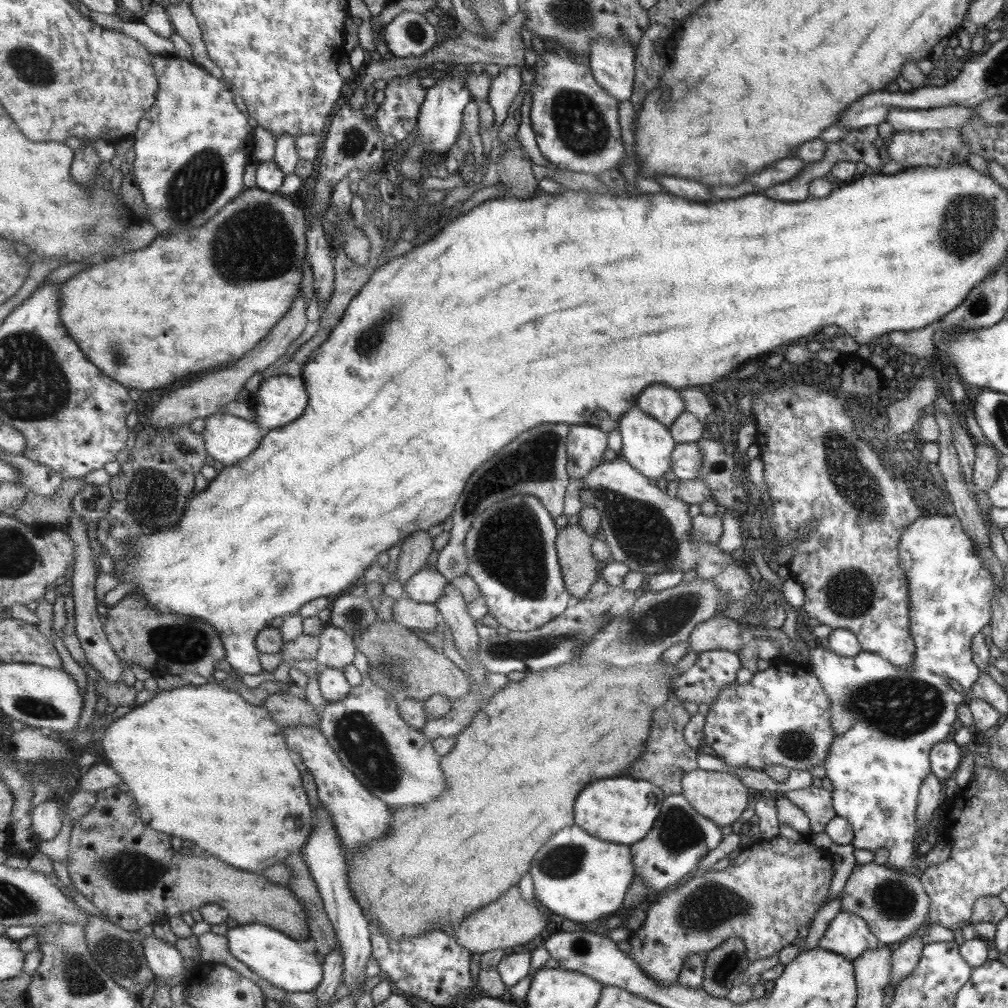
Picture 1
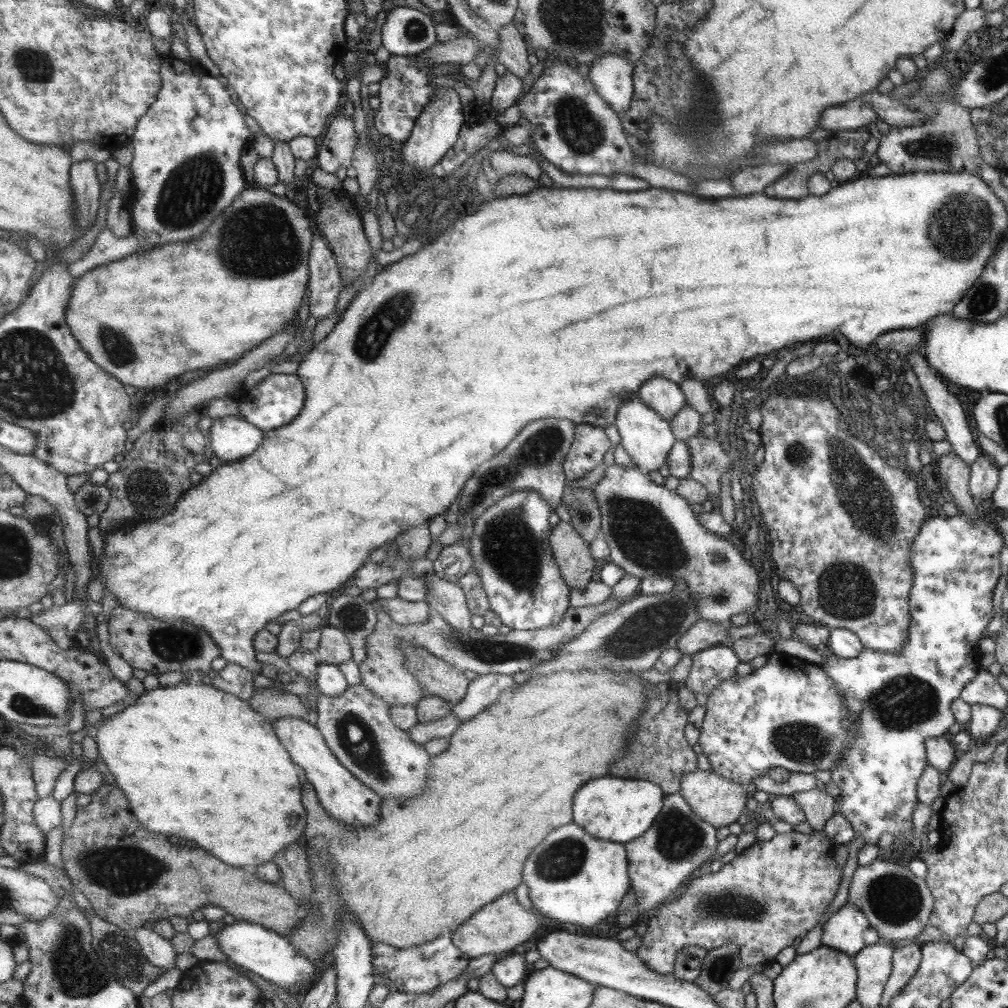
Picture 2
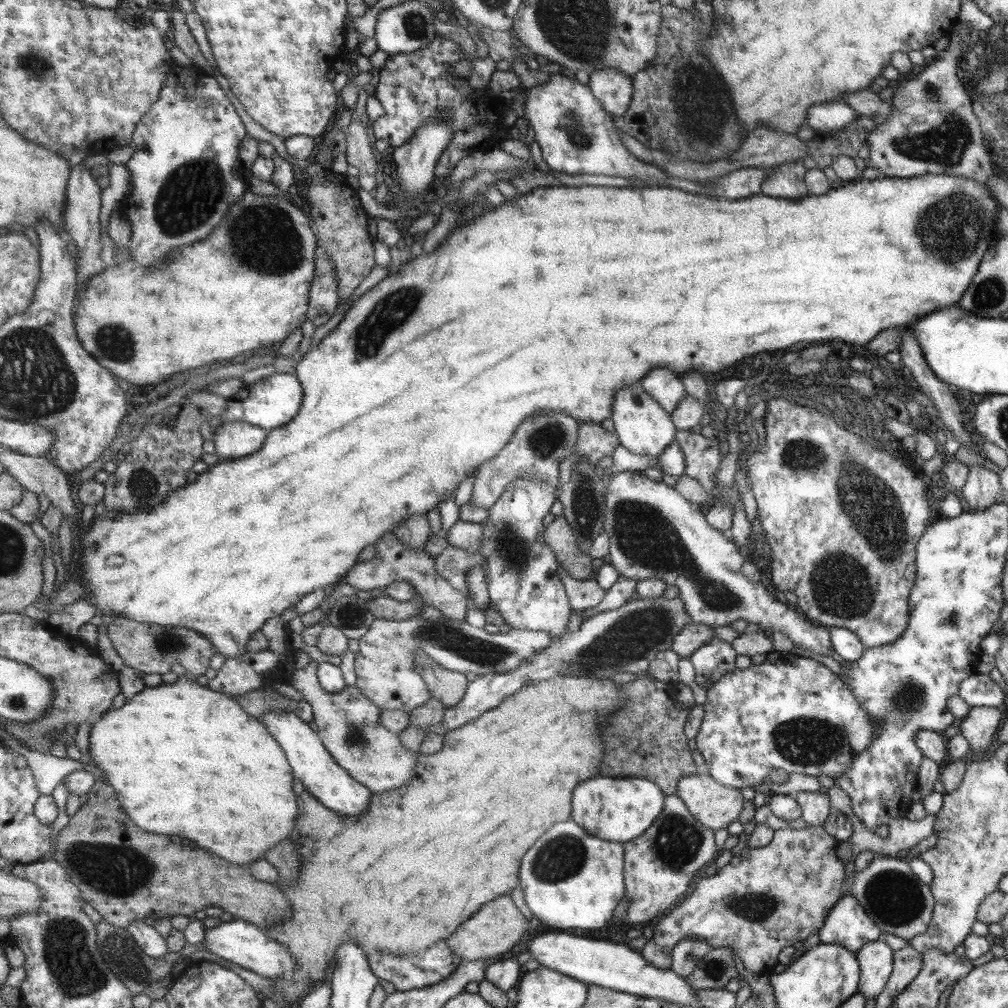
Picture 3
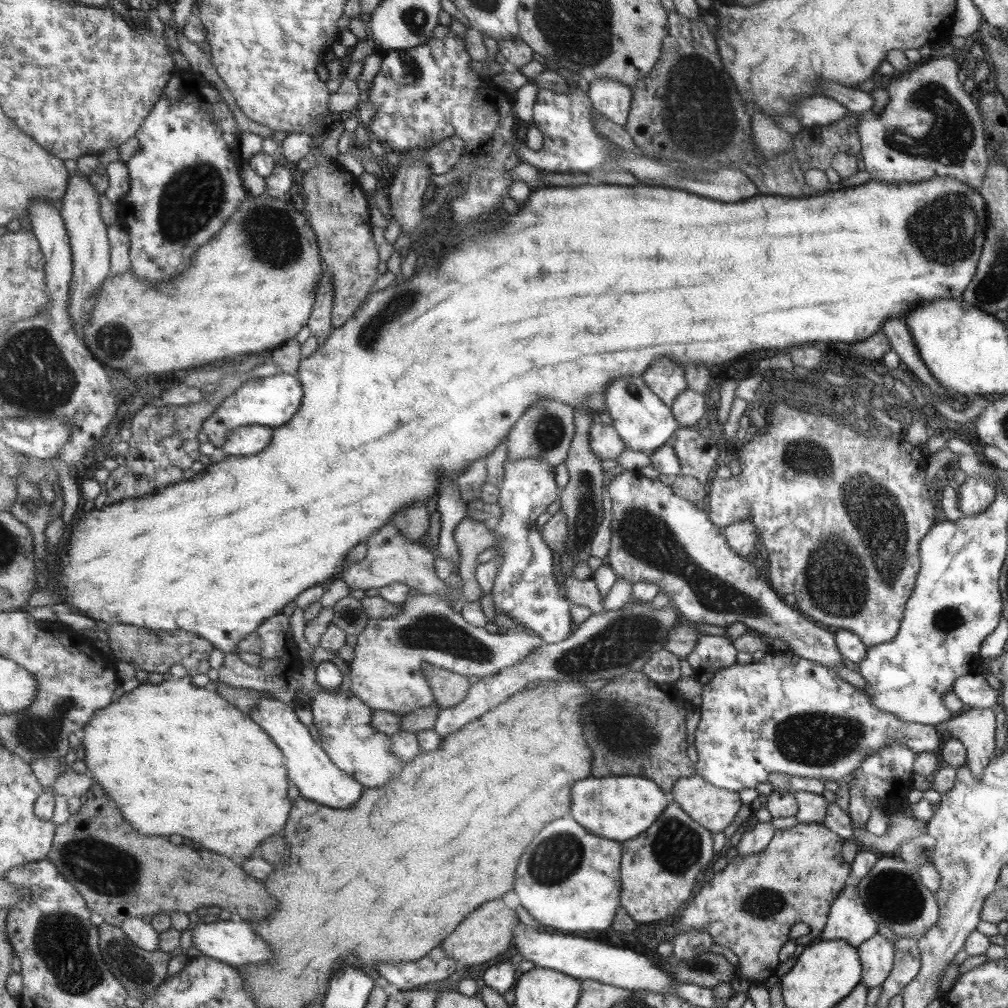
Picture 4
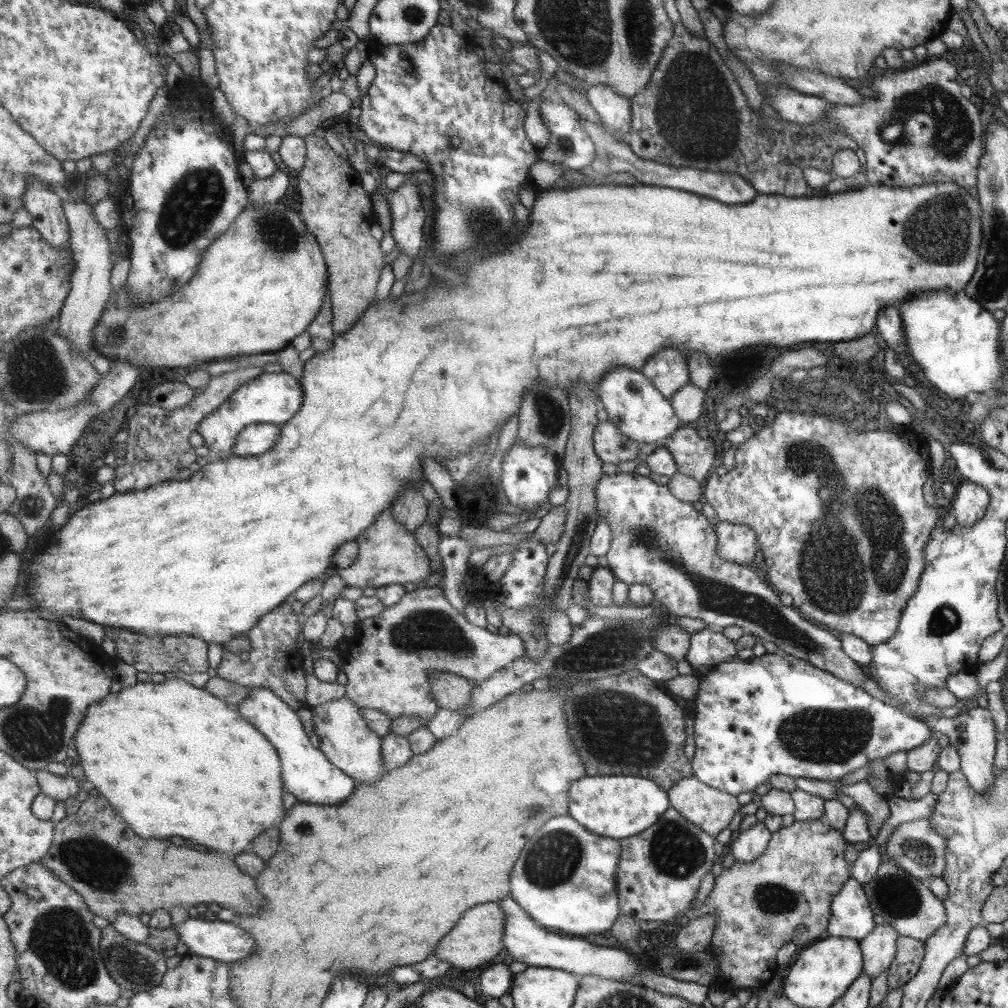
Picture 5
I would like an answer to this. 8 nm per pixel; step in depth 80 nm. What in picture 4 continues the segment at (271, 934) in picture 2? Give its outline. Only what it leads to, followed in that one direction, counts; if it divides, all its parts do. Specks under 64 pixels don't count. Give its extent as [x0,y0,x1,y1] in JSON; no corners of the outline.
[191,918,274,966]

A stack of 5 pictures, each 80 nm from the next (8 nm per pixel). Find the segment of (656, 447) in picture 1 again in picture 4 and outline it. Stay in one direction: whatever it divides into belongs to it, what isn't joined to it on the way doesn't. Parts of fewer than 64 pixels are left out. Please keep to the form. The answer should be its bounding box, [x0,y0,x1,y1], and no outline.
[605,376,680,454]

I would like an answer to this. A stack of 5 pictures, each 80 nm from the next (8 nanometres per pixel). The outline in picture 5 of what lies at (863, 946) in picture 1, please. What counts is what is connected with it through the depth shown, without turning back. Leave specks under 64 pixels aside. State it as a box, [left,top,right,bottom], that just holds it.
[828,879,876,942]

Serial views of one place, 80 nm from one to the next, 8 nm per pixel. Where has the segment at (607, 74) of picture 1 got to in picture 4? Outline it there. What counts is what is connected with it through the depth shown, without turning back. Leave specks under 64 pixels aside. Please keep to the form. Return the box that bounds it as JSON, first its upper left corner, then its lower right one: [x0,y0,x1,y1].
[588,78,631,126]

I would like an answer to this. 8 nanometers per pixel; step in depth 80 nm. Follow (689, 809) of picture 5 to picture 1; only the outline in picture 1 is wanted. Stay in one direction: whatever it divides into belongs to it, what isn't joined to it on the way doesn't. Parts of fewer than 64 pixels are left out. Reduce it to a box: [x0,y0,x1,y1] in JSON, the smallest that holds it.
[681,769,749,827]

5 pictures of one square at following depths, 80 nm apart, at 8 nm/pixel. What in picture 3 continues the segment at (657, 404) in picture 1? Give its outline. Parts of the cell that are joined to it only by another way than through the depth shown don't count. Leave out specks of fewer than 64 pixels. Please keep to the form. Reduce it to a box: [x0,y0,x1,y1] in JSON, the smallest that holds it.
[638,368,686,414]

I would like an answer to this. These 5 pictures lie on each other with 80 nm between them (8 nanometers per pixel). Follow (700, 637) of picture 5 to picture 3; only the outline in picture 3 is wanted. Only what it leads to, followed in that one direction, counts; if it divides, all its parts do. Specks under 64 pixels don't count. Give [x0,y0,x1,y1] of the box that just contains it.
[688,637,736,688]

